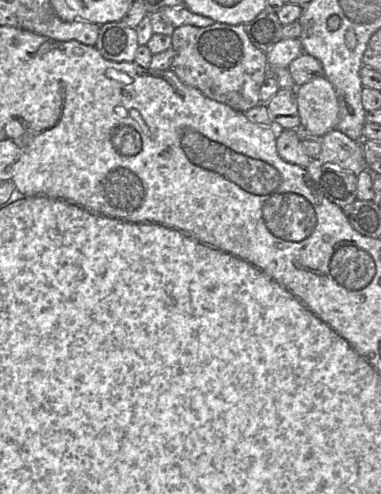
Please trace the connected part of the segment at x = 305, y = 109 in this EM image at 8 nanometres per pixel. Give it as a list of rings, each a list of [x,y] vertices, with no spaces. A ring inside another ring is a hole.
[[[320,76],[295,88],[300,117],[300,128],[323,137],[336,129],[339,104],[333,85]]]

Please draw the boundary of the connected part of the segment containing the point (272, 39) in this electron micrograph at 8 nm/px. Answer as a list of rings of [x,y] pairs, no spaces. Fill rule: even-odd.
[[[261,11],[252,21],[244,24],[250,42],[263,53],[268,53],[281,39],[281,27],[277,14]]]

